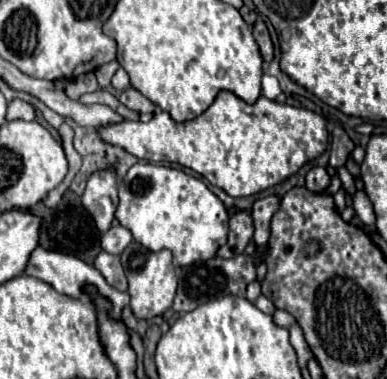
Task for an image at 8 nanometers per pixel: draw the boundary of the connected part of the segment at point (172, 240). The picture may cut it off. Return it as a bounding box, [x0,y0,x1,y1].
[117,164,229,266]

